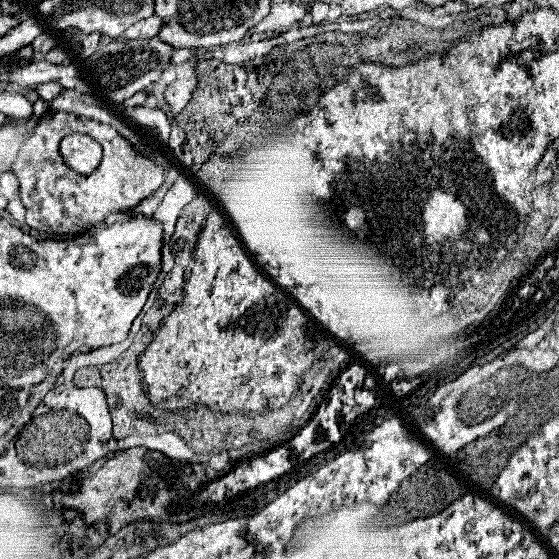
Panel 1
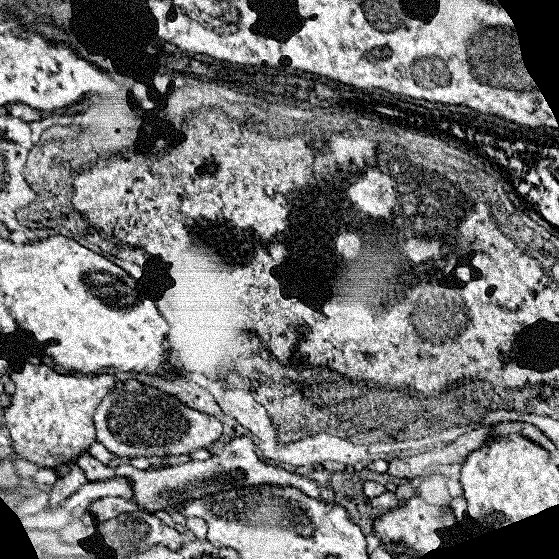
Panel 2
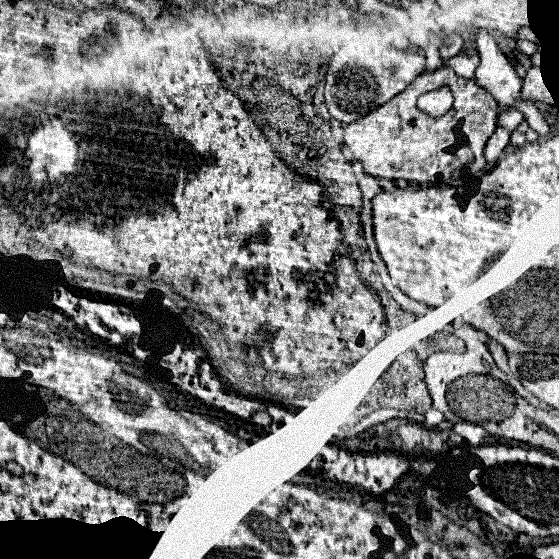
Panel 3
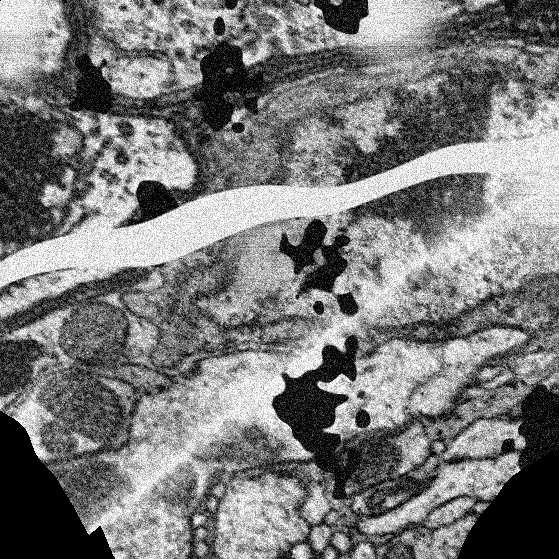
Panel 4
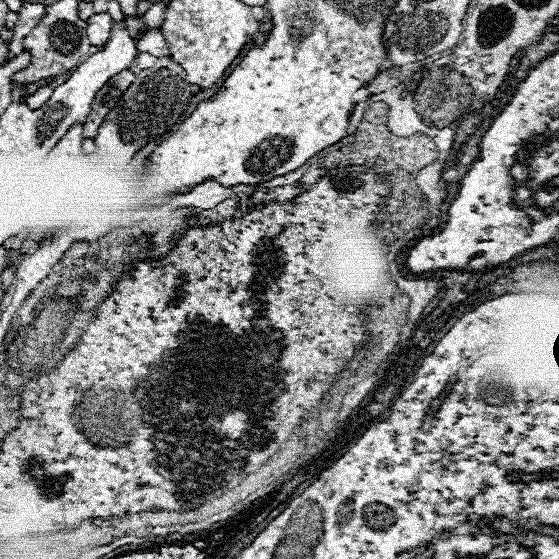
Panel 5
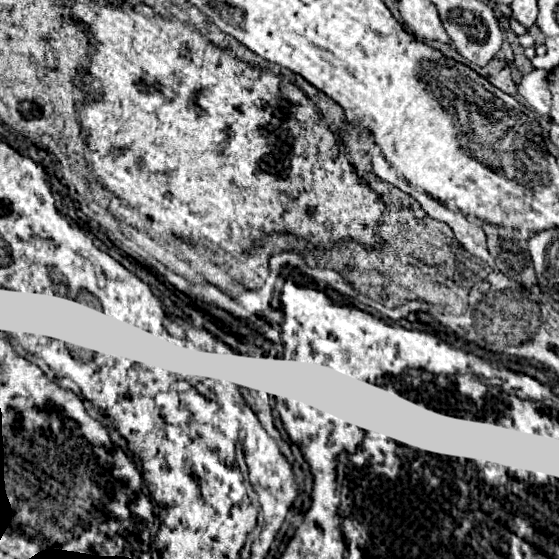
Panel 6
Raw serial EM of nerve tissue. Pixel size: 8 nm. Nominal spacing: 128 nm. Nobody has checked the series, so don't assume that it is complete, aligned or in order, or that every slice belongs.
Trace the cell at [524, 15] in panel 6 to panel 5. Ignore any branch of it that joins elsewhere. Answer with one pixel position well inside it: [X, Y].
[101, 26]

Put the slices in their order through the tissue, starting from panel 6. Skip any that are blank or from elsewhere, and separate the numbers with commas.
6, 4, 5, 2, 1, 3

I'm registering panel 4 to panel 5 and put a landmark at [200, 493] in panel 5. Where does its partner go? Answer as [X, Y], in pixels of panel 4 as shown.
[478, 67]

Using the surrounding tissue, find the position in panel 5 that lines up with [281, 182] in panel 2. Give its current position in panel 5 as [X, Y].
[293, 347]

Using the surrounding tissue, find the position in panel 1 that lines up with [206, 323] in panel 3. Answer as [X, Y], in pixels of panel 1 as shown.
[314, 369]

